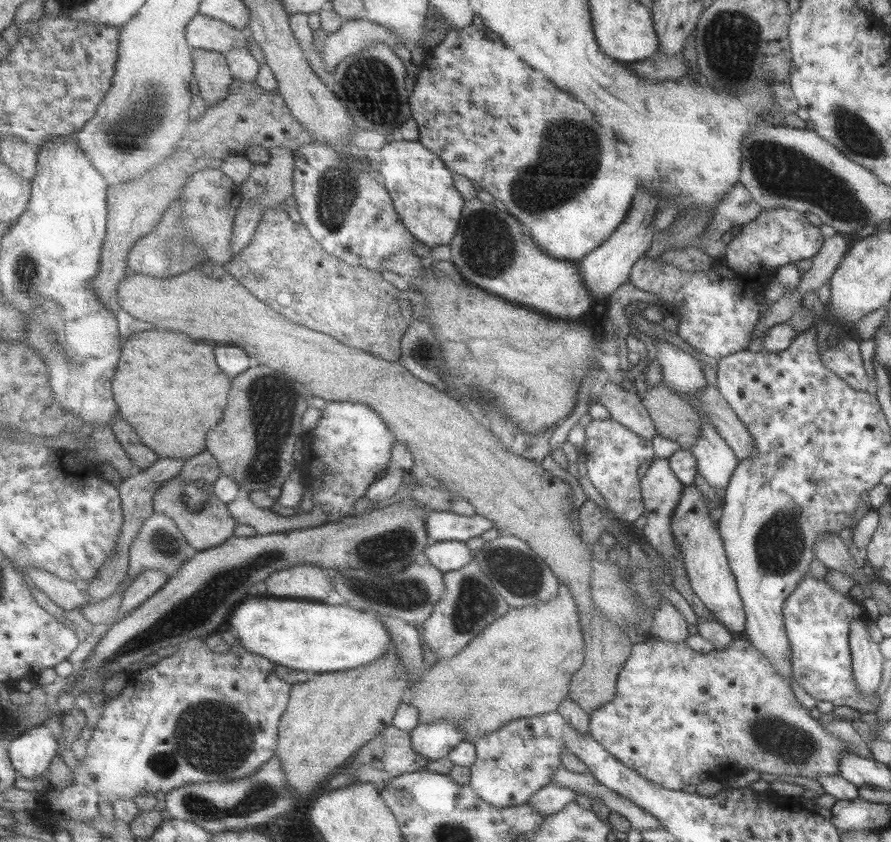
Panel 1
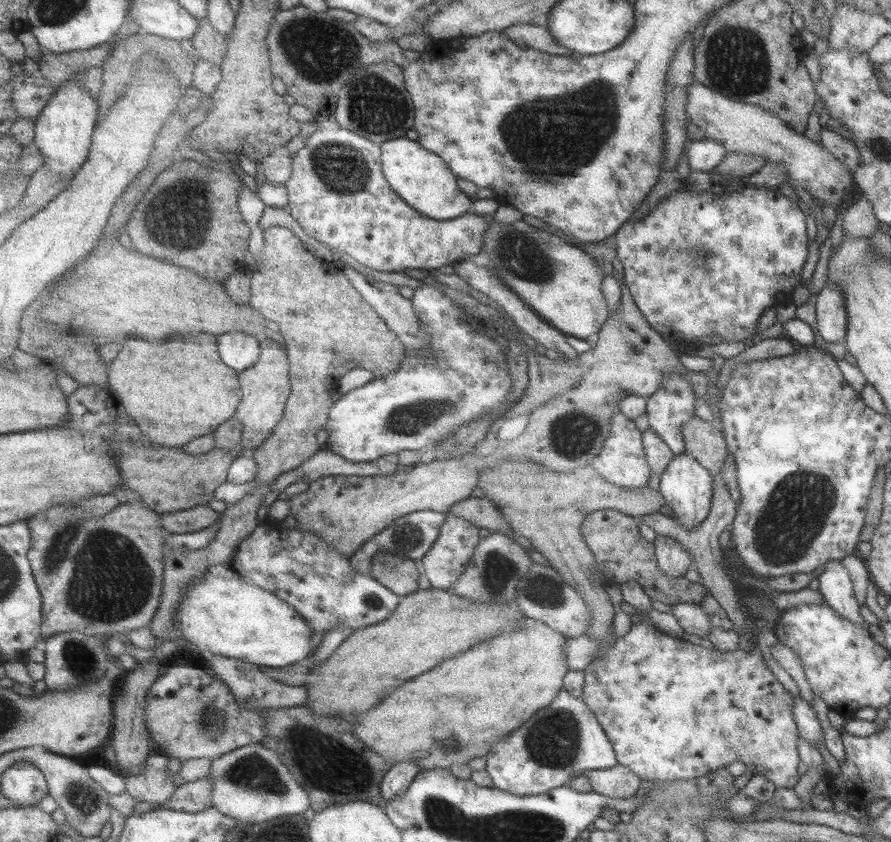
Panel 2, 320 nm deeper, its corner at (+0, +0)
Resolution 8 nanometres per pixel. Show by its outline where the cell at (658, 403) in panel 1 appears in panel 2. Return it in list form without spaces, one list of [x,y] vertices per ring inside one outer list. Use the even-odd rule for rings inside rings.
[[[694,416],[681,426],[681,432],[685,452],[709,472],[712,478],[720,473],[725,456],[729,454],[720,429]]]

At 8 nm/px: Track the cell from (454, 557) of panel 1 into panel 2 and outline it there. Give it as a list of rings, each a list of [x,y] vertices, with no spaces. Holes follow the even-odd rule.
[[[448,514],[447,522],[441,528],[441,534],[435,541],[433,548],[421,560],[421,566],[424,568],[424,574],[429,578],[432,587],[449,590],[456,584],[465,571],[468,569],[469,563],[472,561],[473,555],[476,553],[476,547],[483,540],[481,536],[481,529],[475,526],[473,522],[455,516],[455,514]]]

